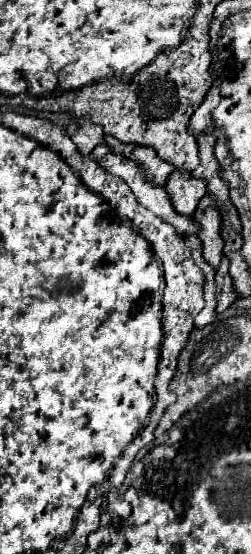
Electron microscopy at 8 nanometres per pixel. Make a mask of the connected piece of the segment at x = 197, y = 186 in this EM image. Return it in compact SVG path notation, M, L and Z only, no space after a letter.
M173 170L167 180L167 192L179 214L191 216L199 200L207 194L207 182L193 178L193 174L183 174L183 170Z

